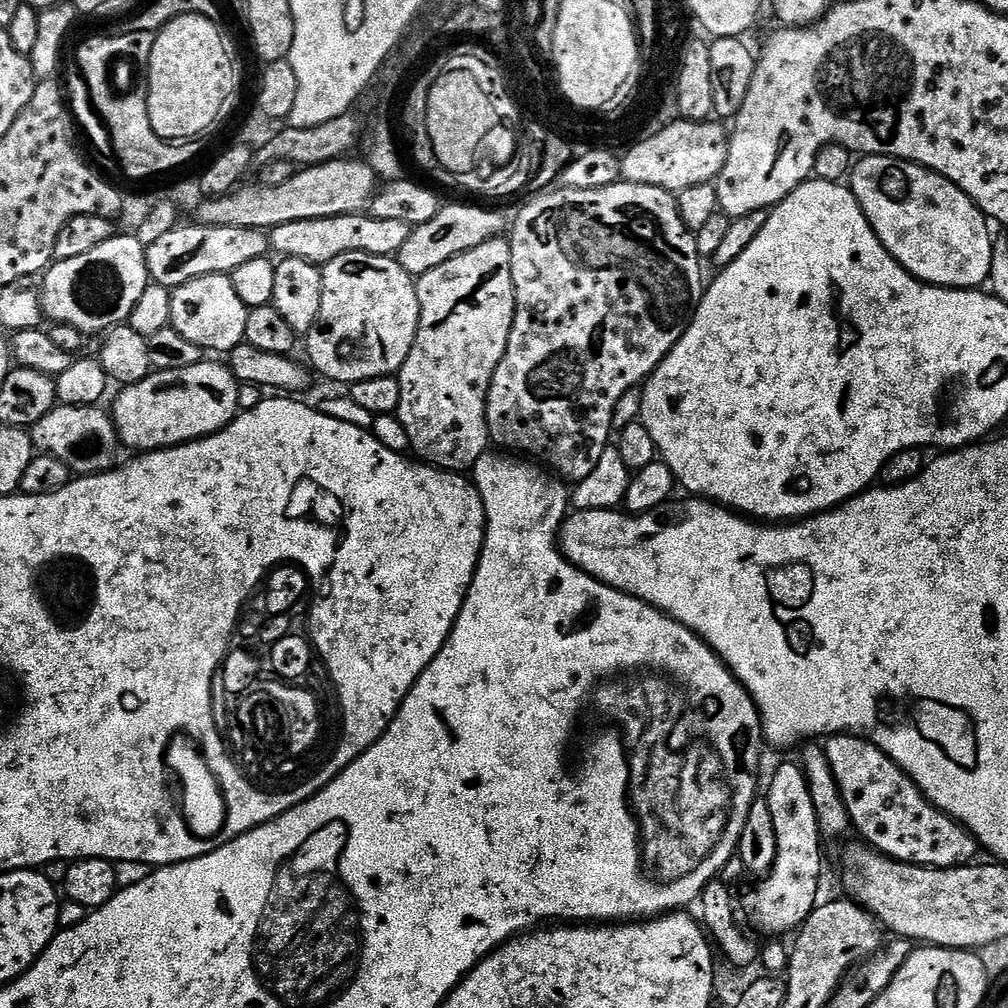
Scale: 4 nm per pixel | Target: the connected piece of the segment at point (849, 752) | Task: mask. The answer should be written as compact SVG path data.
M841 734L827 737L822 747L830 762L832 777L842 794L851 827L855 832L857 830L867 847L876 849L881 856L888 856L891 860L900 860L903 864L921 864L927 868L958 868L977 859L978 845L968 829L963 828L940 808L935 808L924 797L922 790L918 790L916 783L886 753L878 750L878 746L861 736Z

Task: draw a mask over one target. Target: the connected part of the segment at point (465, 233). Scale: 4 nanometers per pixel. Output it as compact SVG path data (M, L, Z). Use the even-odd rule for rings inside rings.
M445 203L430 218L430 222L422 222L413 227L410 238L402 245L398 259L402 270L409 272L413 278L418 278L434 266L442 266L442 262L450 262L458 254L466 250L474 250L474 246L482 246L482 242L503 237L506 232L506 220L500 212L491 212L488 208L479 208L476 204Z

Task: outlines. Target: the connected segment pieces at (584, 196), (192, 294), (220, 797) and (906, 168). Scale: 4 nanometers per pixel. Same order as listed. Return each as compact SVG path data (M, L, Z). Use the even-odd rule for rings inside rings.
M621 179L618 184L602 186L602 190L557 187L555 190L533 195L531 199L517 214L516 221L513 224L511 221L510 235L507 237L516 309L506 354L502 362L498 362L498 370L494 370L494 378L490 382L488 434L497 449L531 458L547 466L557 477L568 482L578 482L593 472L594 466L598 466L598 458L602 458L602 454L610 446L610 437L613 435L611 416L618 400L631 388L643 385L682 338L700 299L704 297L706 279L704 280L704 272L700 269L702 257L698 254L695 235L686 226L686 222L682 222L675 195L664 188L631 184L630 181Z
M231 275L203 276L172 289L170 326L178 330L182 338L190 338L190 342L194 342L209 353L227 354L244 343L248 310L234 290Z
M176 728L168 740L164 740L164 752L160 752L160 772L164 772L164 796L168 796L168 804L172 804L172 812L180 816L180 824L184 824L184 832L196 840L196 844L208 844L208 852L218 850L232 840L228 836L228 824L232 824L232 804L228 804L228 788L224 788L224 780L220 780L220 772L212 768L212 752L208 752L208 744L196 736L196 732L188 732L188 728Z
M861 155L852 165L850 187L884 249L910 275L937 288L976 290L989 283L994 243L994 235L988 229L990 221L957 184L921 164L913 164L911 160L899 160L893 156Z

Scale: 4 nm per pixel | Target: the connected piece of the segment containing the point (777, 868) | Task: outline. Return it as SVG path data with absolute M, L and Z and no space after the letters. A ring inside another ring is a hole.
M788 762L773 774L764 799L769 804L774 822L777 854L774 867L759 881L761 883L745 896L744 910L750 915L750 920L758 931L764 934L784 934L786 932L790 934L804 924L806 918L819 903L818 892L822 876L822 843L824 840L820 835L817 811L814 810L814 802L810 796L808 779L797 763L794 765Z

